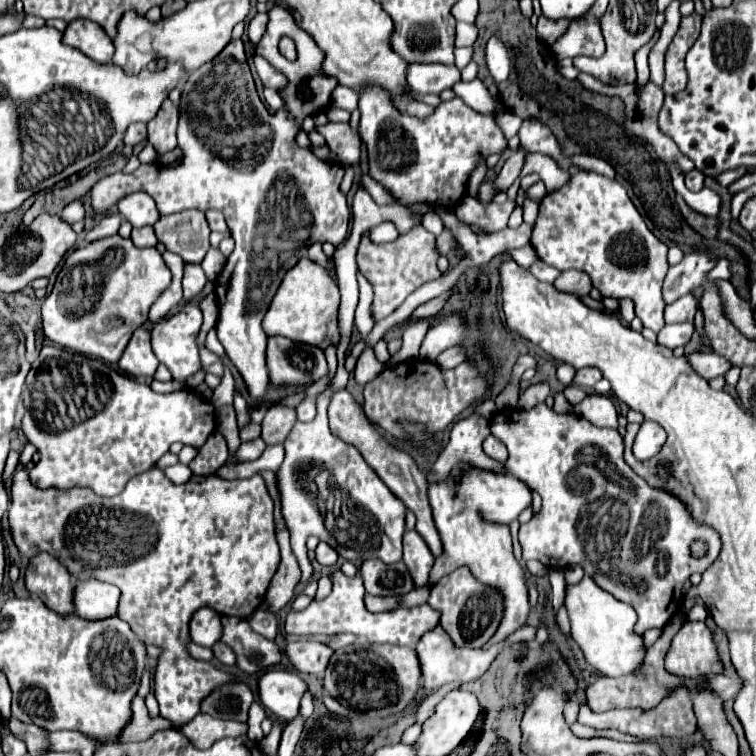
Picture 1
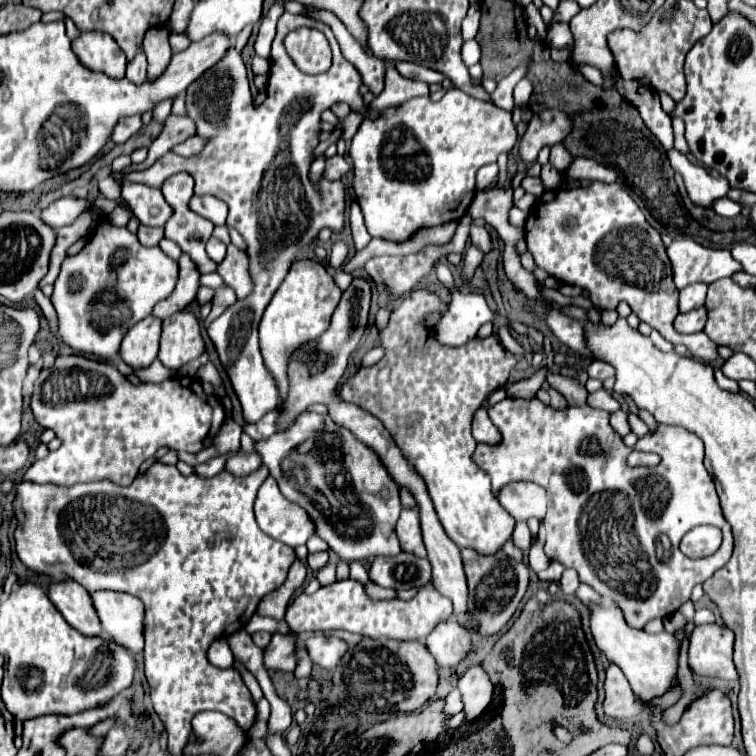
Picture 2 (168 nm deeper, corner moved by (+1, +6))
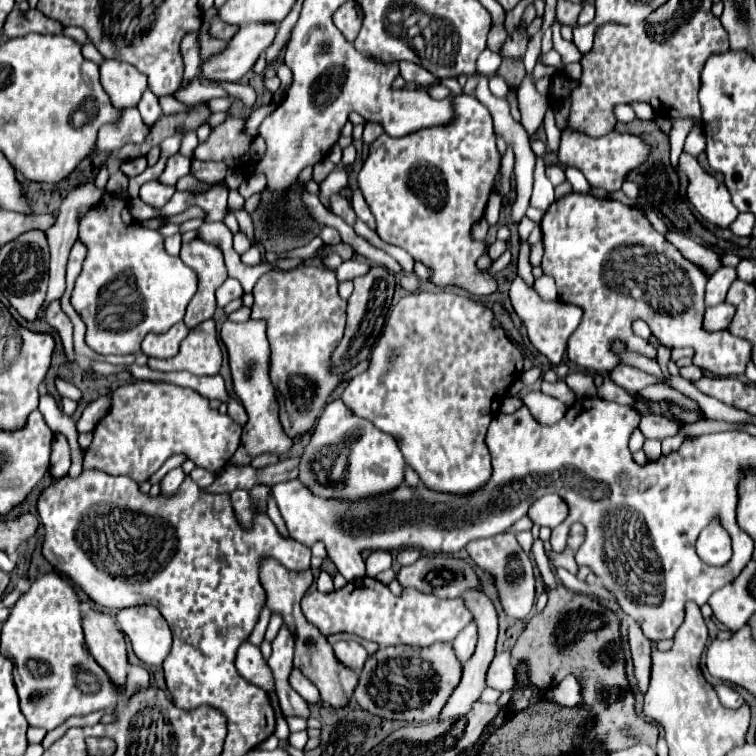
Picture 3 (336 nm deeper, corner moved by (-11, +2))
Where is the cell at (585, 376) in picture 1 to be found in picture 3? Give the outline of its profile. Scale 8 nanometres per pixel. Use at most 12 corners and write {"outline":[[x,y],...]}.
{"outline":[[620,365],[610,373],[616,385],[638,393],[662,383],[654,375]]}

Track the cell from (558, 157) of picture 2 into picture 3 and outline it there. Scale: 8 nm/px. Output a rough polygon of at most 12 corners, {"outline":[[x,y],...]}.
{"outline":[[562,131],[558,159],[592,187],[620,191],[650,145],[612,131]]}

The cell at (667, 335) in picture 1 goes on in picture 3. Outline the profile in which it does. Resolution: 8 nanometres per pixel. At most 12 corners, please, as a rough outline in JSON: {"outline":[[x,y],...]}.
{"outline":[[728,303],[708,307],[704,329],[726,329],[736,307]]}

